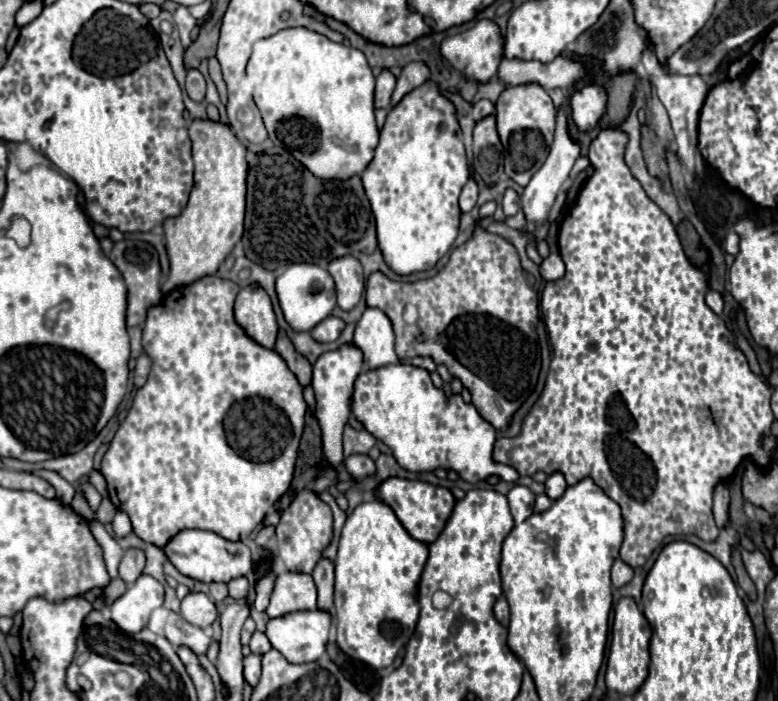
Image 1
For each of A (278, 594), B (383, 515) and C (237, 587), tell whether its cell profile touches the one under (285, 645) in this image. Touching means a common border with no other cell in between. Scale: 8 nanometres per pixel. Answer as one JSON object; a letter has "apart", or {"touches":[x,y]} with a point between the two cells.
{"A":{"touches":[292,612]},"B":{"touches":[333,619]},"C":"apart"}

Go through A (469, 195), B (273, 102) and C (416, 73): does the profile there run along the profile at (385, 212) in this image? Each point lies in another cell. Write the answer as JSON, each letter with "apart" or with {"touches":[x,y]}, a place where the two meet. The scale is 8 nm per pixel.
{"A":{"touches":[459,195]},"B":{"touches":[375,152]},"C":{"touches":[409,91]}}

